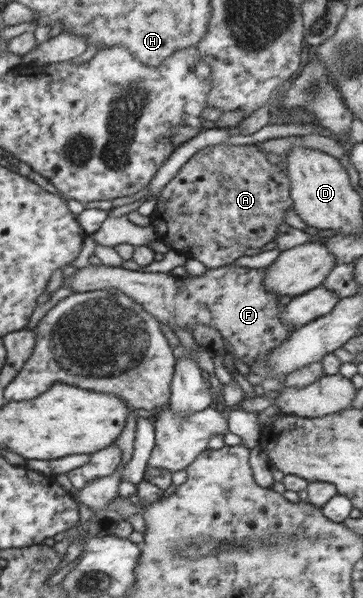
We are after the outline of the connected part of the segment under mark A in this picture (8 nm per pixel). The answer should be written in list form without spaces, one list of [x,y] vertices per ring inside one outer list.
[[[220,144],[198,149],[155,198],[156,206],[149,216],[154,239],[168,248],[202,263],[206,269],[227,266],[242,255],[257,255],[265,243],[274,239],[283,215],[292,209],[288,180],[278,167],[267,161],[267,154],[255,144]]]

